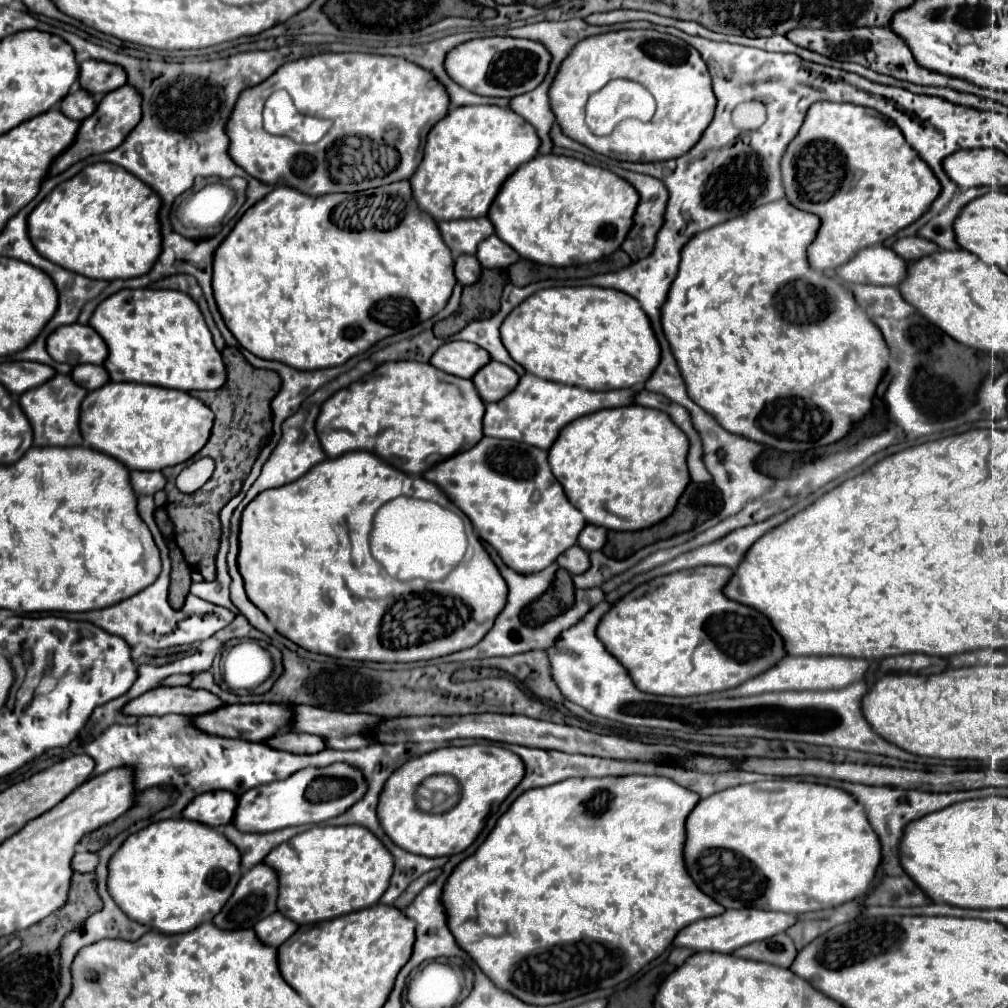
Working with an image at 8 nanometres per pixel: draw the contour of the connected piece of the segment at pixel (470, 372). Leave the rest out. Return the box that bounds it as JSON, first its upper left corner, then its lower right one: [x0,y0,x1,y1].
[430,342,490,378]

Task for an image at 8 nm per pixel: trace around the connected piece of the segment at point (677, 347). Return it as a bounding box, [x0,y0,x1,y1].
[662,200,890,450]

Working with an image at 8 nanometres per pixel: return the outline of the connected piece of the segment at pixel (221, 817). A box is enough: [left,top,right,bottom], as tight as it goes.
[182,790,238,826]

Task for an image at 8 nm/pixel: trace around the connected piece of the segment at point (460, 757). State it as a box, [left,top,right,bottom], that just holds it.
[376,744,524,856]

